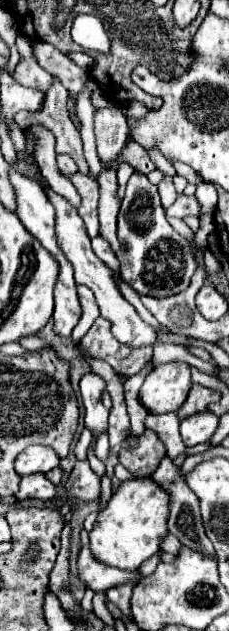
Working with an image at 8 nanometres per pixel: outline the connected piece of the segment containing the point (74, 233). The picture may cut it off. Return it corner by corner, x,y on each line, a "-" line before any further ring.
43,186
49,202
55,206
55,230
57,230
57,244
61,248
61,252
65,254
65,258
71,262
73,270
75,270
75,282
77,284
85,284
93,290
95,298
97,298
97,306
101,310
101,316
111,320
113,322
113,336
123,342
123,344
129,344
129,346
141,346
141,344
155,344
155,330
145,324
141,320
141,316
137,314
137,310
123,298
121,290
117,288
115,280
113,280
113,272
109,272
109,268
93,254
91,250
91,242
89,242
89,236
87,236
87,230
85,230
85,224
83,220
79,218
77,210
59,194
55,194
49,186

